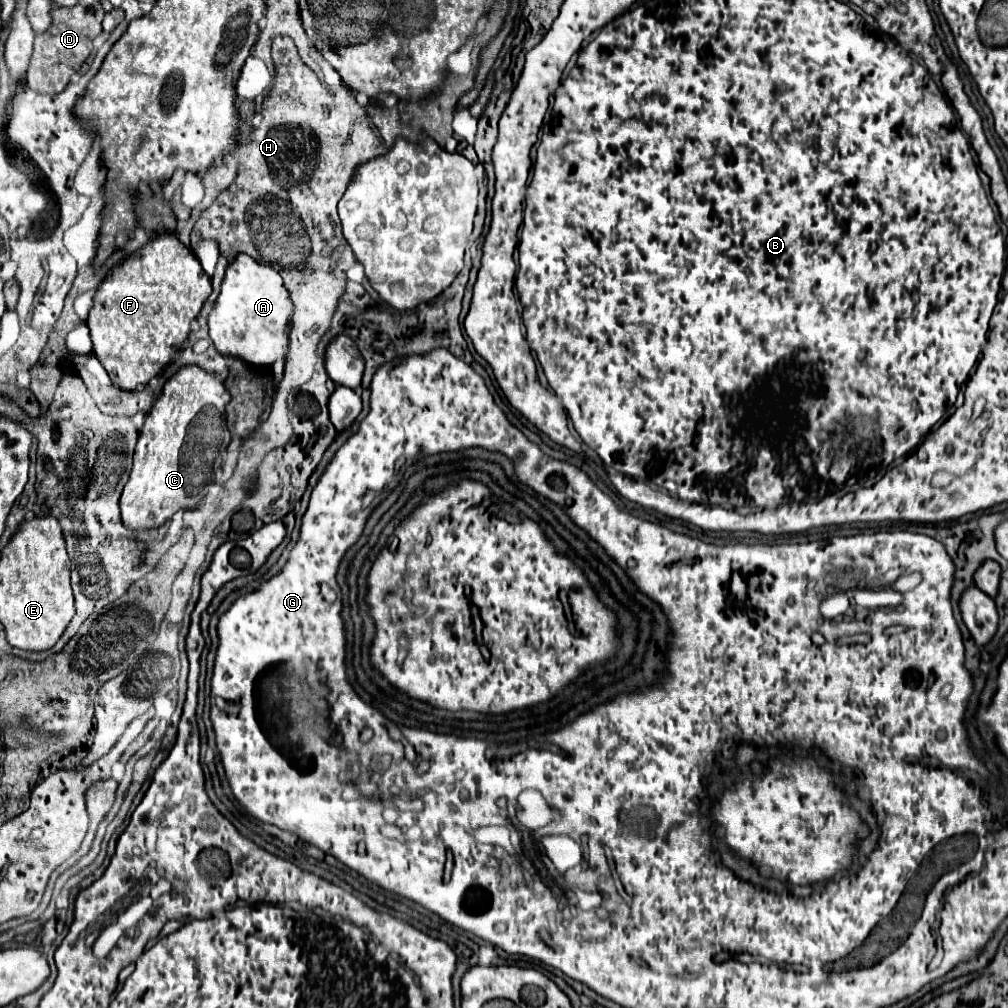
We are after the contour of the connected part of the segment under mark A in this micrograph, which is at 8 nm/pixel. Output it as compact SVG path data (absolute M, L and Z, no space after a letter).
M238 254L228 266L226 274L222 280L222 290L214 302L212 312L208 314L208 328L210 328L210 338L216 346L218 352L242 358L248 364L254 366L272 366L276 360L286 358L286 348L288 348L288 334L286 334L286 324L292 314L292 302L288 300L288 290L284 288L282 276L278 270L272 266L260 264L248 254Z

